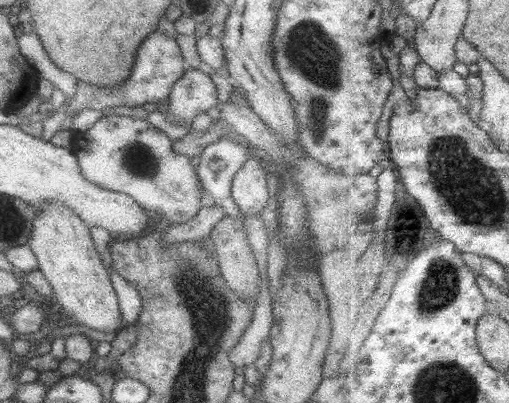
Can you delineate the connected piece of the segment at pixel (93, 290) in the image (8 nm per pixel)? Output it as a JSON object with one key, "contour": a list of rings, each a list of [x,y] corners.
{"contour":[[[48,201],[35,209],[28,248],[32,250],[40,270],[53,290],[55,309],[64,309],[73,315],[78,326],[90,327],[102,333],[117,333],[122,329],[117,296],[111,287],[109,272],[90,237],[90,228],[66,205]]]}

